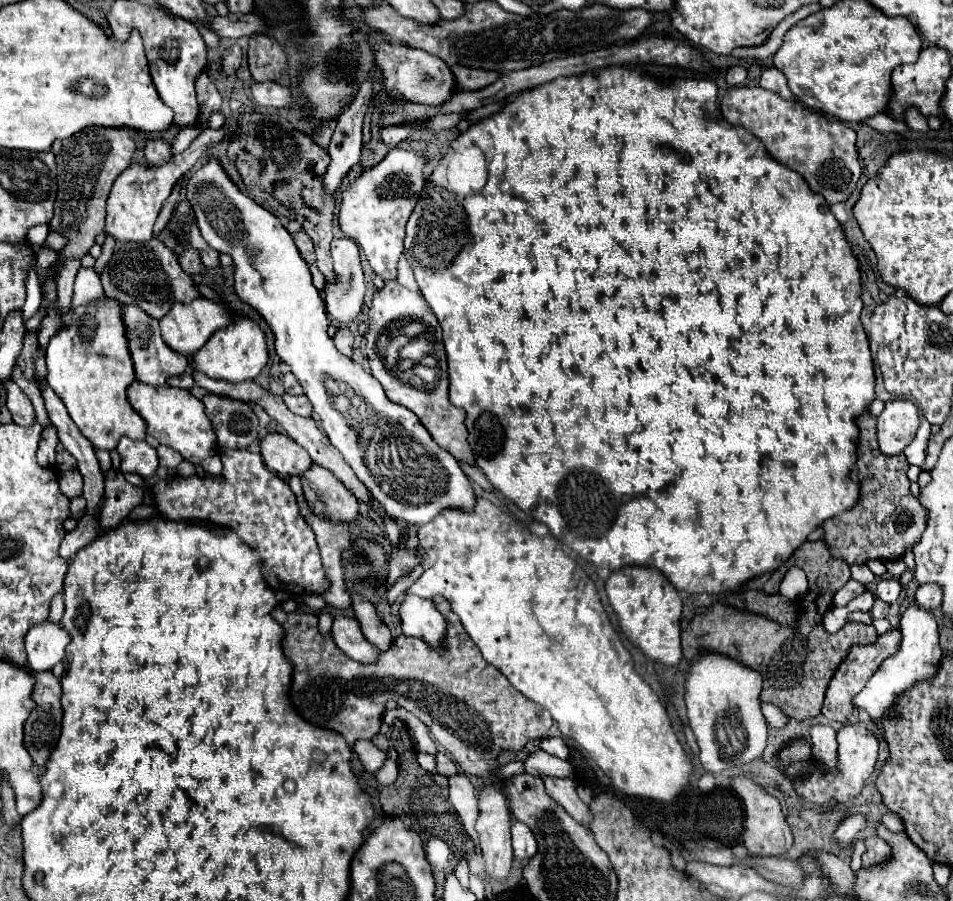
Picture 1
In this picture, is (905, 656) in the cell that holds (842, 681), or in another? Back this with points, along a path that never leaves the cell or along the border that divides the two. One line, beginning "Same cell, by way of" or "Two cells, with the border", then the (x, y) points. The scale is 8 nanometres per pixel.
Two cells, with the border (854, 707), (852, 699), (865, 688), (871, 676), (879, 669), (879, 666), (891, 654), (894, 654), (894, 651), (898, 650), (901, 639), (899, 630)

